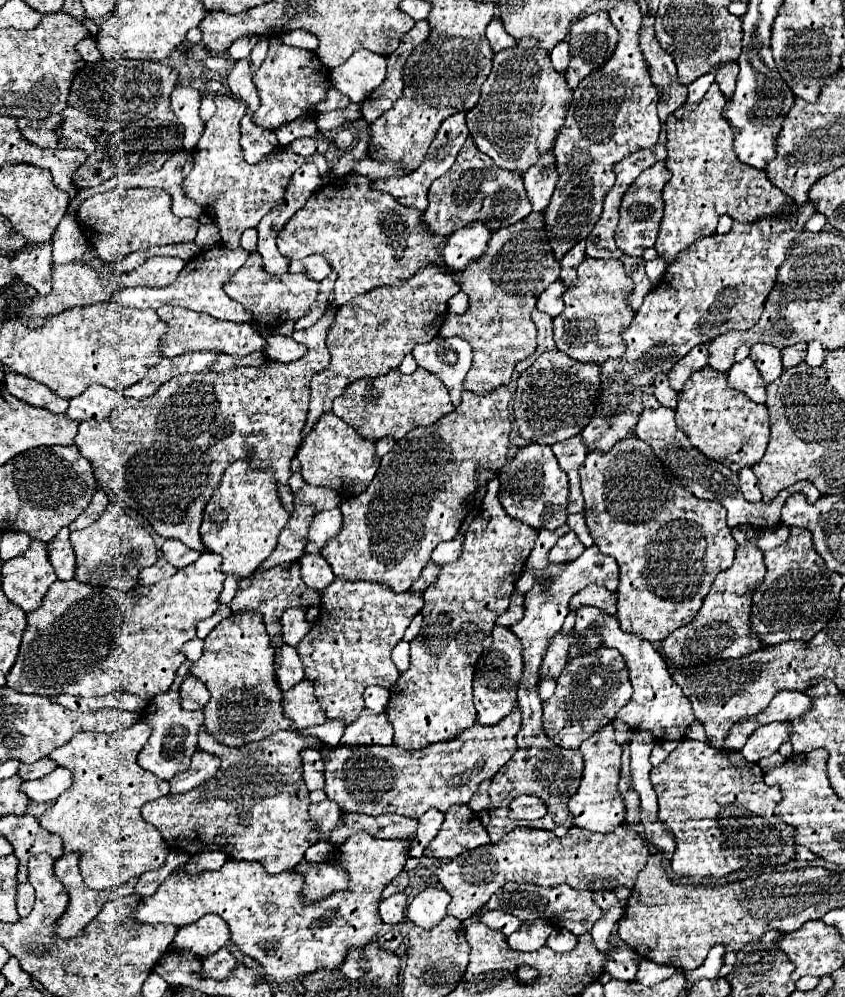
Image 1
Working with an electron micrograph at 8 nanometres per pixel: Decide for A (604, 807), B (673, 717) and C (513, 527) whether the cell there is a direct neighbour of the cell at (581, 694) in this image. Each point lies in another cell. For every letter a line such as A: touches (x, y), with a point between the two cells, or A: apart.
A: touches (593, 734)
B: touches (628, 675)
C: apart

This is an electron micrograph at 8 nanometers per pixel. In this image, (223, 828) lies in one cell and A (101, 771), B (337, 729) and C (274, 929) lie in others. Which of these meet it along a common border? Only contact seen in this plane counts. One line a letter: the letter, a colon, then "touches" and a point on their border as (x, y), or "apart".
A: touches (150, 822)
B: touches (311, 736)
C: touches (260, 864)

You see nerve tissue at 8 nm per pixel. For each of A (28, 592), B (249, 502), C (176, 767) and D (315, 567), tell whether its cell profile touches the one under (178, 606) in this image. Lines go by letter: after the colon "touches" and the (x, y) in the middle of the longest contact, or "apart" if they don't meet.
A: touches (42, 599)
B: touches (221, 560)
C: touches (172, 681)
D: apart

